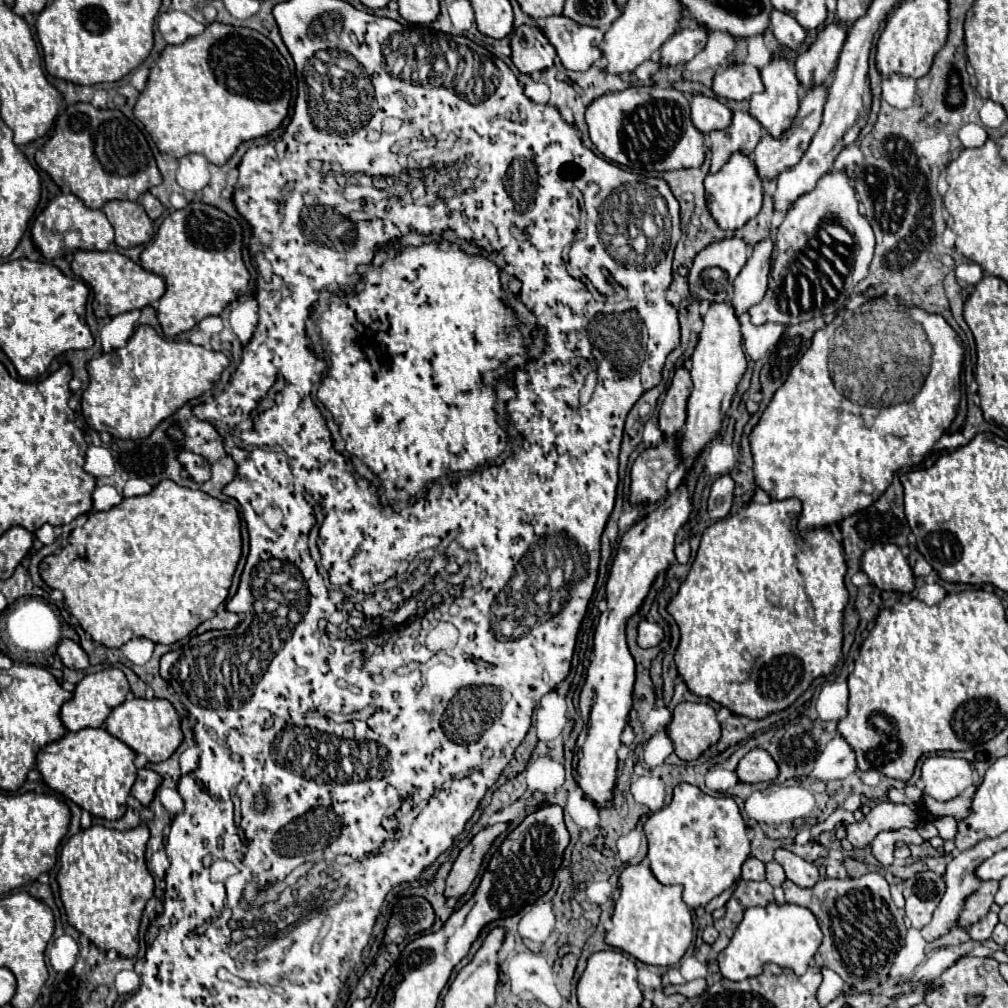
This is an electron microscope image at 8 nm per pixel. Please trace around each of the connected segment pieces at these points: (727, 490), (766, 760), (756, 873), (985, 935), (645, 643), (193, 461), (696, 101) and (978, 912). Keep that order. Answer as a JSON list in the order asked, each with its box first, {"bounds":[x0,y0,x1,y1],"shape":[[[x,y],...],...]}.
[{"bounds":[707,474,735,518],"shape":[[[729,474],[715,480],[715,484],[711,486],[709,500],[707,500],[707,510],[711,518],[725,518],[729,514],[731,500],[733,500],[733,488],[735,488],[735,482]]]},{"bounds":[735,748,779,784],"shape":[[[753,748],[751,752],[747,752],[739,760],[739,766],[737,766],[735,772],[737,772],[741,782],[749,782],[749,784],[771,782],[779,774],[777,764],[773,762],[771,754],[767,750],[763,750],[763,748]]]},{"bounds":[743,858,765,880],"shape":[[[747,858],[743,864],[743,880],[765,880],[765,864],[757,858]]]},{"bounds":[967,914,997,940],"shape":[[[989,914],[985,920],[981,920],[981,922],[973,924],[973,926],[969,926],[969,928],[967,928],[967,934],[969,934],[969,936],[973,936],[973,940],[990,939],[993,928],[995,928],[995,924],[997,924],[997,922],[993,922],[993,920],[997,920],[997,918],[995,918],[995,914]]]},{"bounds":[639,620,663,648],"shape":[[[641,620],[639,622],[639,646],[641,648],[651,648],[651,646],[657,646],[661,640],[663,640],[663,628],[659,624],[653,624],[653,622],[647,622],[647,620]]]},{"bounds":[179,448,209,484],"shape":[[[183,448],[179,450],[179,462],[185,466],[185,470],[191,474],[191,478],[199,484],[209,480],[209,462],[205,462],[205,458],[193,454],[193,452],[185,452]]]},{"bounds":[691,94,731,134],"shape":[[[695,94],[691,98],[691,118],[701,134],[711,134],[715,130],[725,130],[731,126],[731,112],[715,98],[705,98]]]},{"bounds":[959,880,999,926],"shape":[[[989,880],[989,882],[981,882],[981,888],[965,902],[963,912],[959,914],[959,924],[961,926],[969,926],[981,918],[985,918],[985,914],[989,912],[991,904],[993,904],[993,896],[999,888],[997,880]]]}]

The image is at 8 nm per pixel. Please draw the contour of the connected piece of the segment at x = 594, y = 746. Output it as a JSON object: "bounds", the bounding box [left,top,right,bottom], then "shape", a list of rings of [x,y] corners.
{"bounds":[575,482,691,806],"shape":[[[683,482],[649,516],[639,520],[631,530],[623,534],[613,566],[609,570],[607,610],[601,614],[599,626],[595,630],[595,658],[587,670],[585,686],[579,696],[579,708],[585,726],[577,738],[575,748],[577,782],[583,788],[585,796],[597,806],[611,804],[613,786],[617,780],[617,750],[621,746],[621,732],[627,726],[635,684],[635,660],[627,648],[625,624],[643,606],[643,600],[647,598],[657,574],[667,570],[675,562],[675,536],[687,522],[691,510],[691,496],[687,484]]]}

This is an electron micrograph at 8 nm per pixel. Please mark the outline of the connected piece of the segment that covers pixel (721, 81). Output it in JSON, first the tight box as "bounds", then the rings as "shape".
{"bounds":[713,64,763,100],"shape":[[[735,64],[729,68],[719,68],[713,78],[713,92],[721,100],[747,100],[749,96],[763,92],[759,70],[751,64]]]}

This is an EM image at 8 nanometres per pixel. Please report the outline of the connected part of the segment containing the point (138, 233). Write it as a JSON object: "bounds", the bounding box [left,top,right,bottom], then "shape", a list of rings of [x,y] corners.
{"bounds":[103,200,153,248],"shape":[[[111,200],[103,206],[103,212],[115,228],[117,246],[133,248],[147,244],[153,238],[153,222],[139,202]]]}

